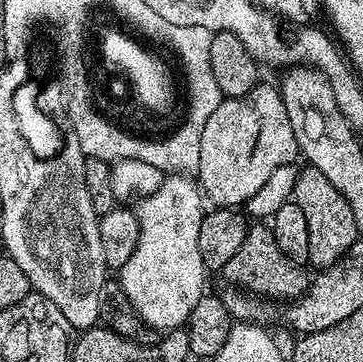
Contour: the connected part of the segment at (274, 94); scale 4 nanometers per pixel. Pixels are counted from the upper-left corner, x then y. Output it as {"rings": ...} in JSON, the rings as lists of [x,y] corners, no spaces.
{"rings":[[[256,83],[245,95],[223,97],[205,123],[197,184],[212,206],[243,207],[277,167],[292,164],[299,156],[297,139],[293,139],[293,127],[289,115],[285,115],[285,103],[278,88],[274,84]]]}

